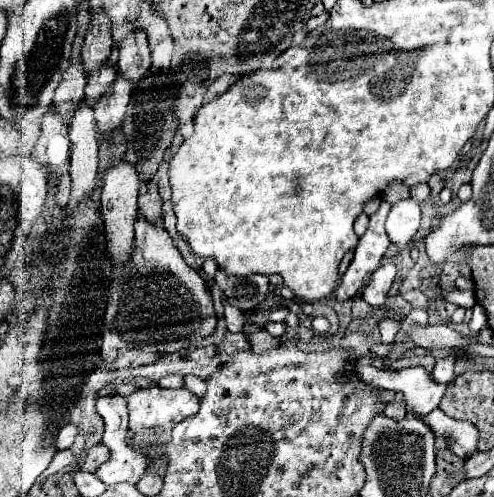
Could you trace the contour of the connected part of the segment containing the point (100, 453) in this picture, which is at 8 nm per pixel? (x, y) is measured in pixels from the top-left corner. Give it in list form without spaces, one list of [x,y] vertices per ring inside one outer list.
[[[97,443],[97,445],[93,445],[93,447],[89,449],[87,459],[85,459],[85,463],[81,465],[81,469],[95,473],[95,469],[97,469],[101,463],[105,463],[107,459],[109,459],[109,449],[105,449],[103,443]]]

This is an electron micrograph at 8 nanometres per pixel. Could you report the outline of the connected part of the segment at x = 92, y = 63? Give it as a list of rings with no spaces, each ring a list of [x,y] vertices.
[[[99,11],[93,15],[89,23],[89,31],[85,35],[85,43],[81,49],[81,59],[87,73],[93,73],[93,69],[99,69],[111,55],[113,39],[111,39],[111,21],[109,17]]]

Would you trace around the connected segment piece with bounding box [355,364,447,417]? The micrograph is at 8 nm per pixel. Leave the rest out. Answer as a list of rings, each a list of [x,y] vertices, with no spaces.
[[[357,364],[355,371],[367,383],[379,385],[381,389],[389,391],[401,391],[403,401],[407,405],[407,413],[413,417],[425,417],[433,409],[437,409],[447,389],[447,383],[431,379],[431,375],[423,367],[393,371],[377,369],[375,365]]]

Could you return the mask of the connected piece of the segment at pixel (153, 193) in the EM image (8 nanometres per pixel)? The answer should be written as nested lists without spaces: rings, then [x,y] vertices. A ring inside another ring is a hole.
[[[153,179],[141,181],[139,215],[147,217],[153,223],[159,223],[159,219],[161,219],[161,197],[159,197],[159,191],[157,191],[157,183]]]

